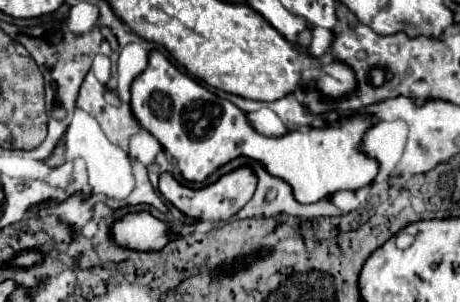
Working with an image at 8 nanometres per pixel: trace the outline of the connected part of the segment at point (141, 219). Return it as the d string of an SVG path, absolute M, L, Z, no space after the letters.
M147 211L127 213L109 229L113 243L131 251L161 251L169 241L175 241L177 235L171 233L167 223L159 221Z

